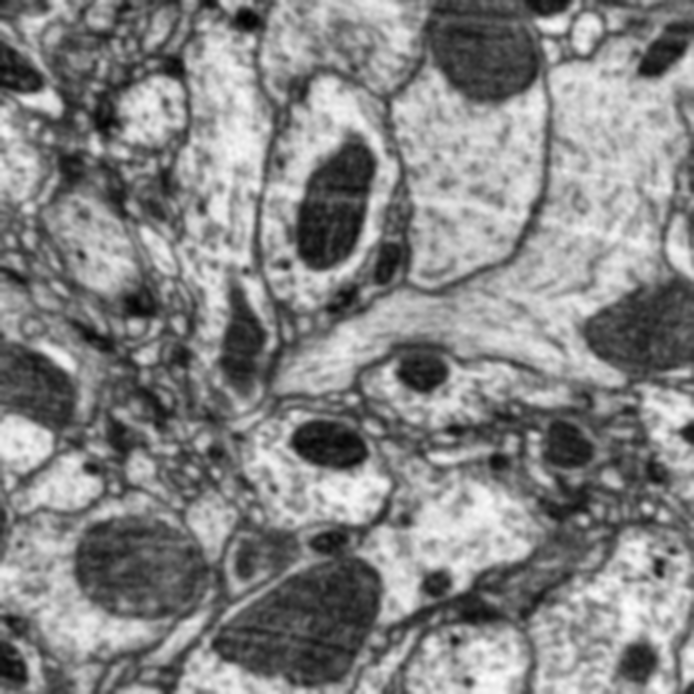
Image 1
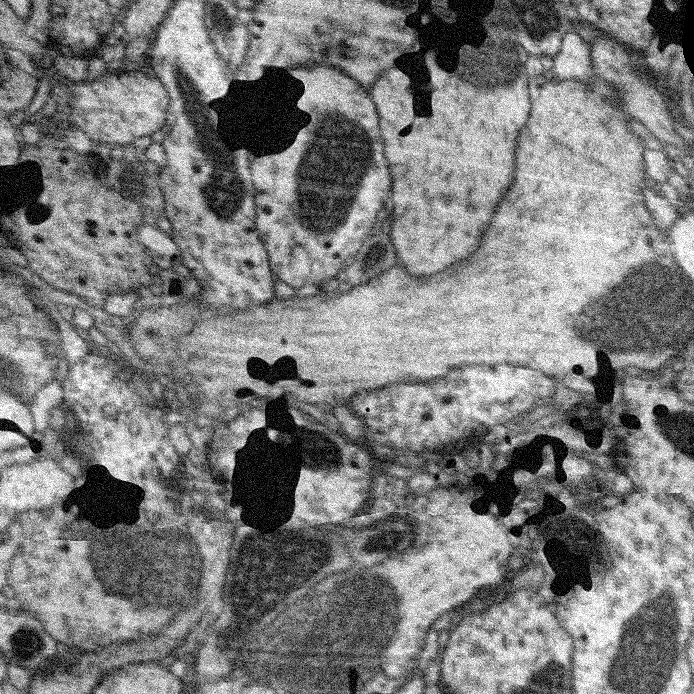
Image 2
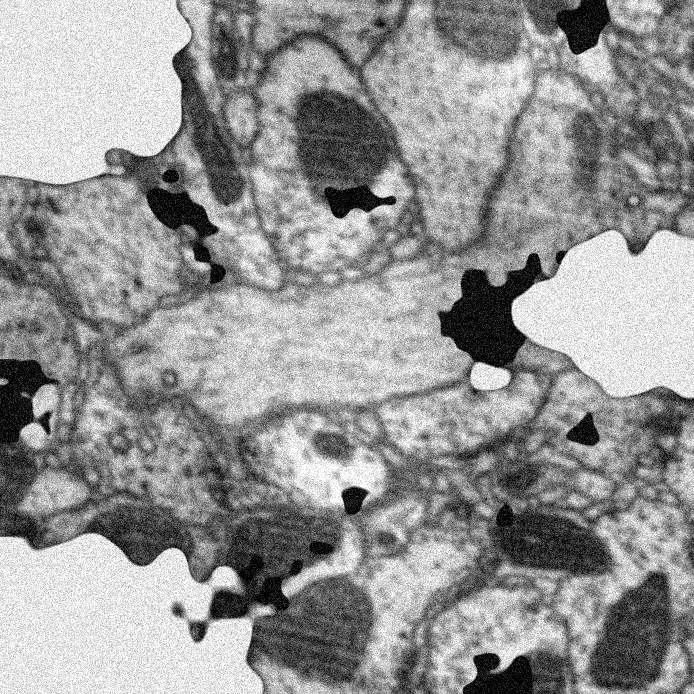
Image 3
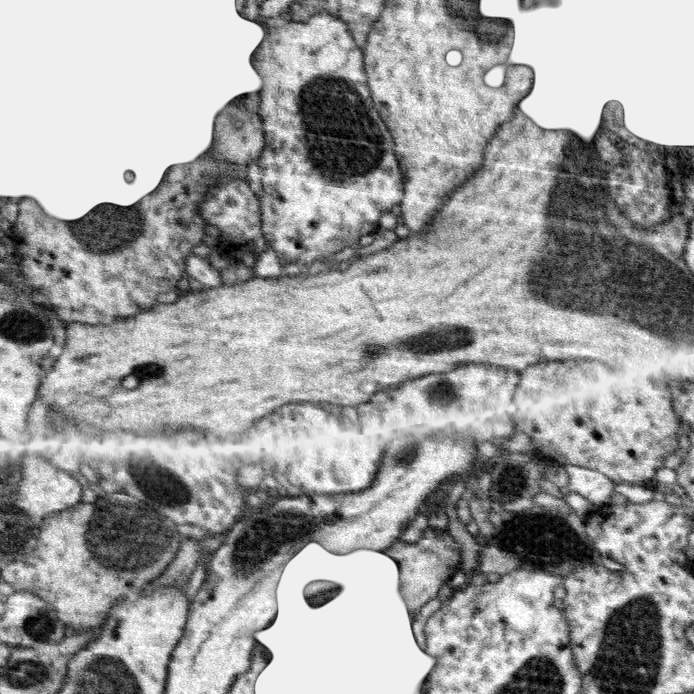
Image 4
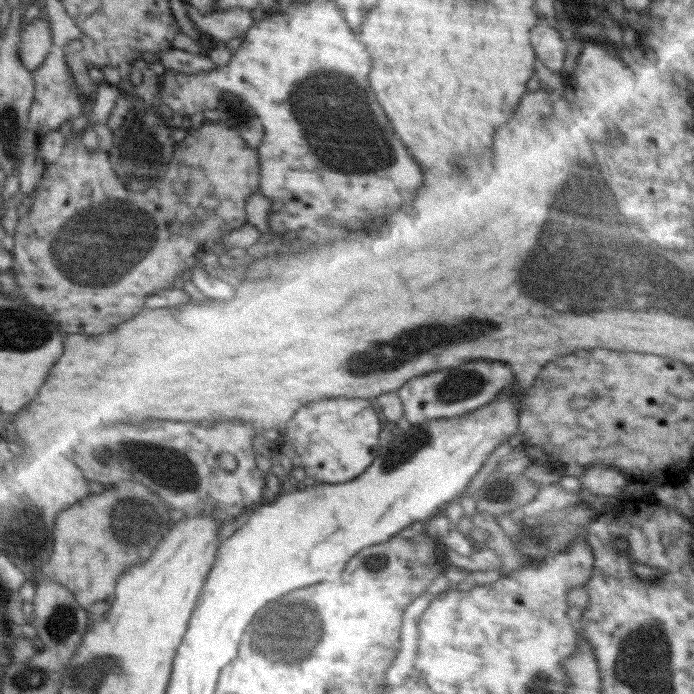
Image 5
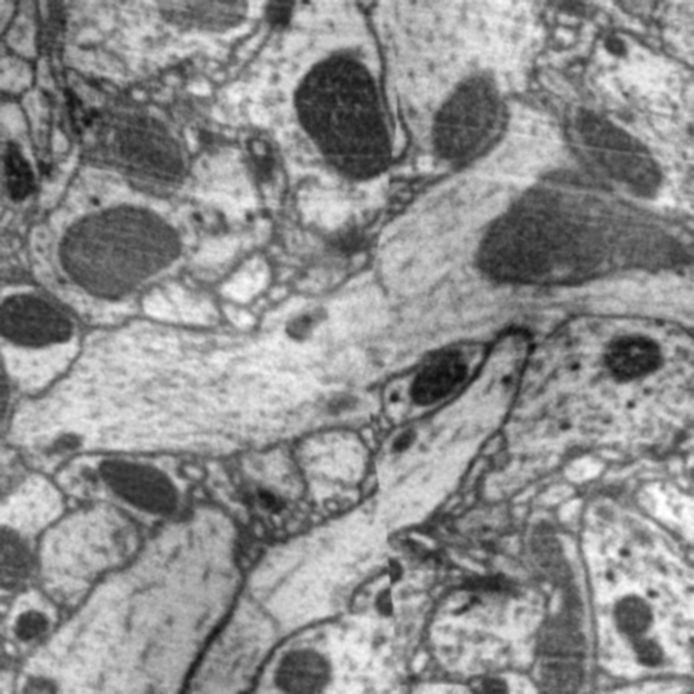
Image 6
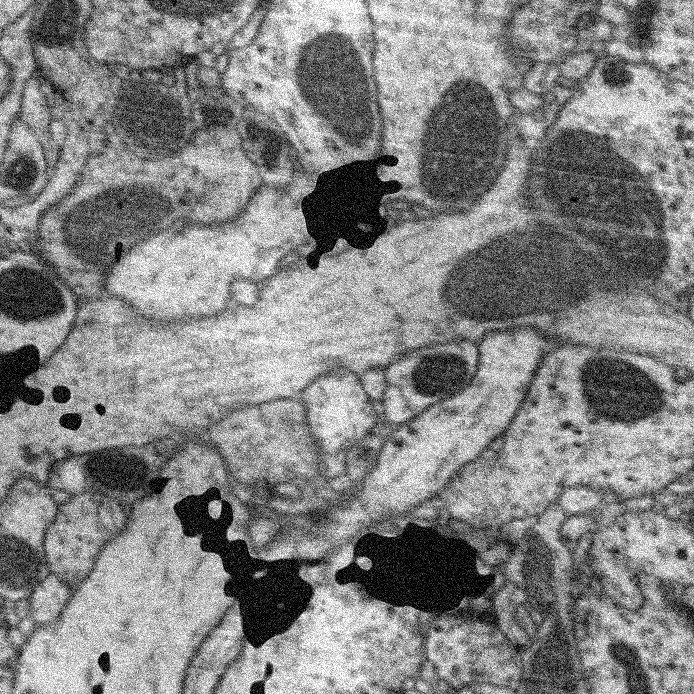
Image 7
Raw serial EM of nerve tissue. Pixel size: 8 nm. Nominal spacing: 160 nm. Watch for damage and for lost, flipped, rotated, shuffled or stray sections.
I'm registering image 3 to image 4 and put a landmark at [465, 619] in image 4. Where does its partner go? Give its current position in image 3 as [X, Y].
[464, 621]

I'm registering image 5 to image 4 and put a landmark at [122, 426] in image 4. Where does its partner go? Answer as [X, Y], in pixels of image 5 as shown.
[148, 408]

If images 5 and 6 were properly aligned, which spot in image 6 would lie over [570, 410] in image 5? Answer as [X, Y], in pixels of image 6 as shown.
[556, 393]

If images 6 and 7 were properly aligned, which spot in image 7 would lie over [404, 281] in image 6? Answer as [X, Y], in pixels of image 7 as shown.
[400, 296]

